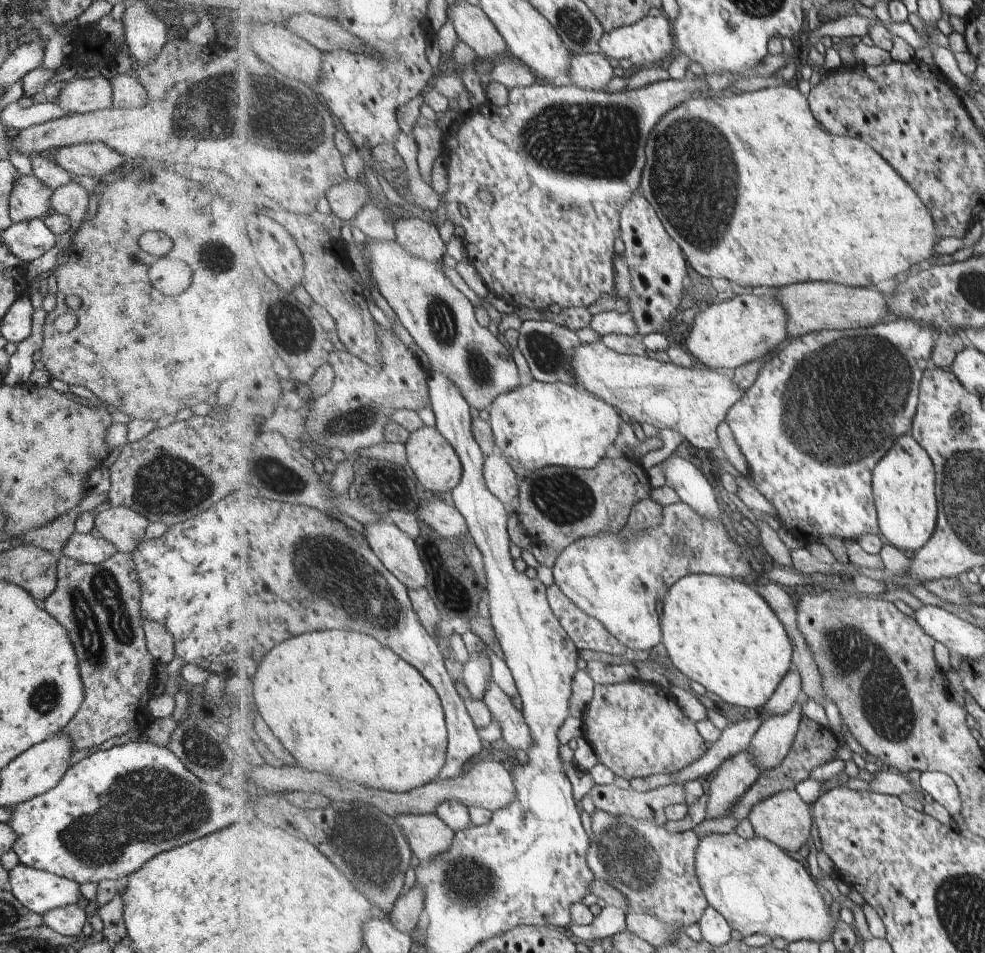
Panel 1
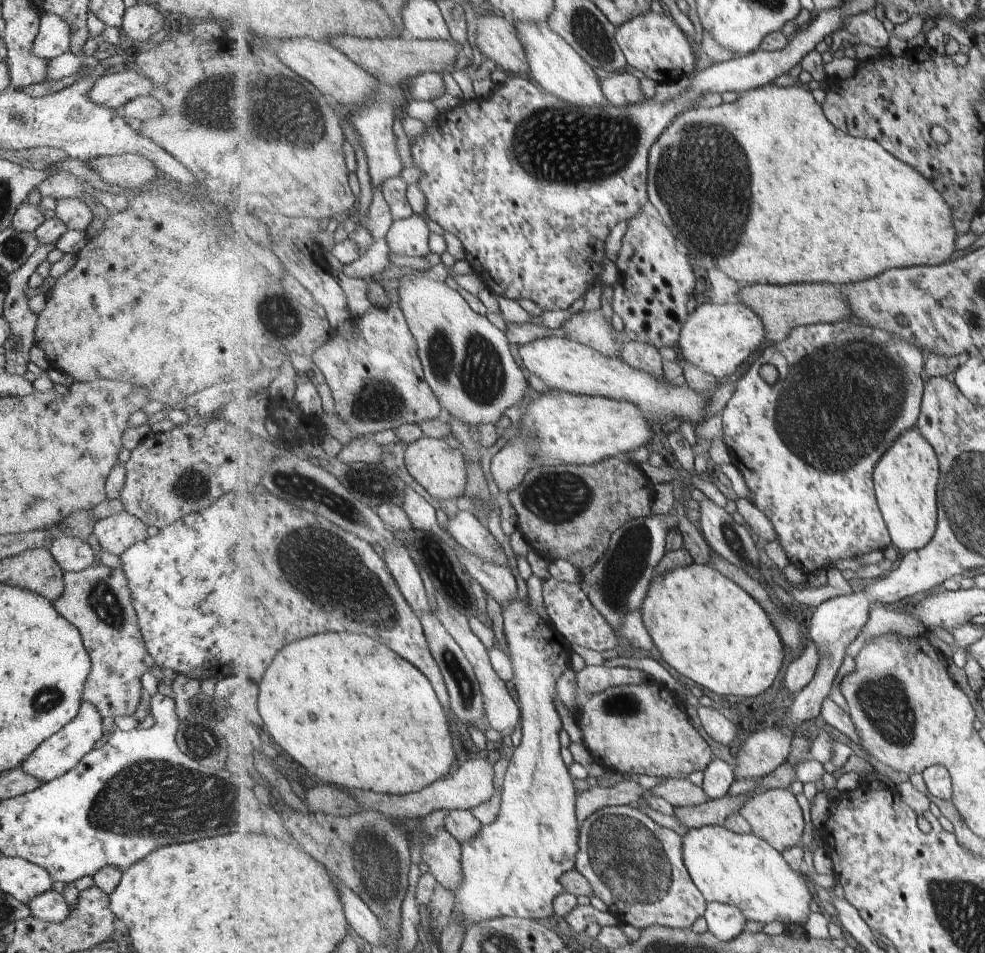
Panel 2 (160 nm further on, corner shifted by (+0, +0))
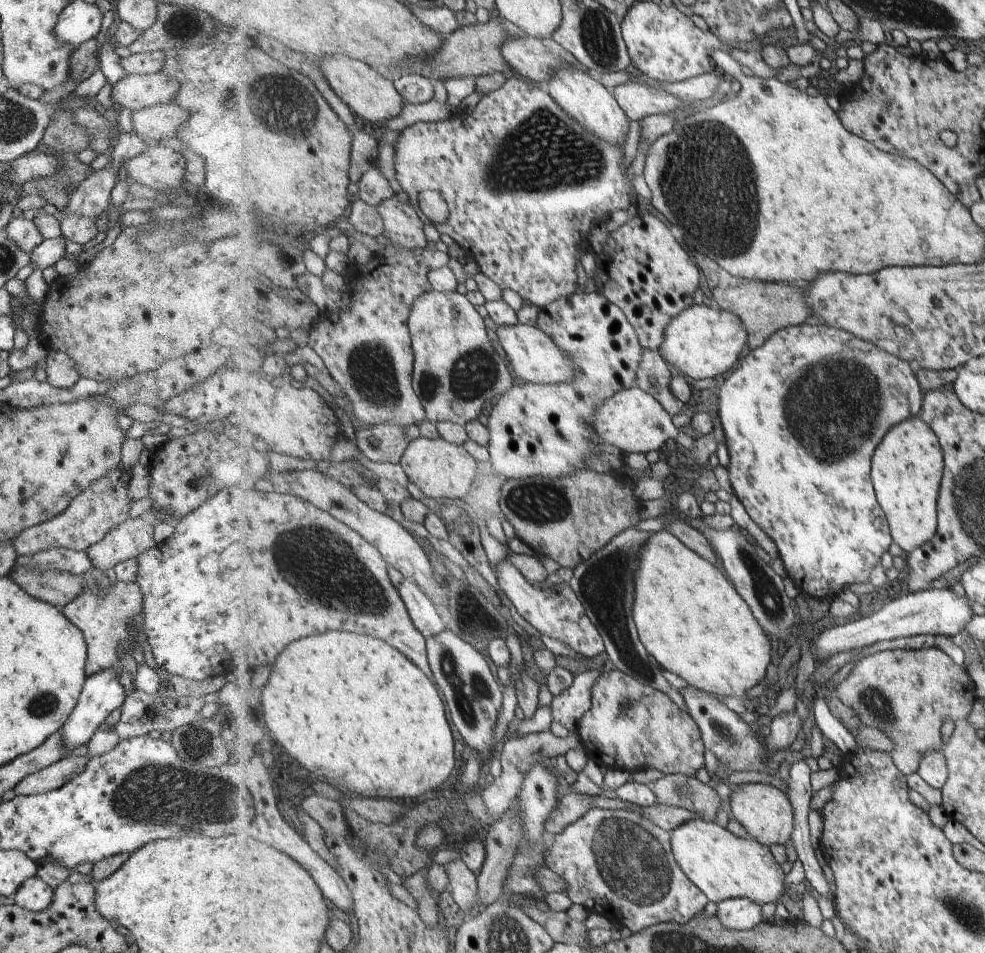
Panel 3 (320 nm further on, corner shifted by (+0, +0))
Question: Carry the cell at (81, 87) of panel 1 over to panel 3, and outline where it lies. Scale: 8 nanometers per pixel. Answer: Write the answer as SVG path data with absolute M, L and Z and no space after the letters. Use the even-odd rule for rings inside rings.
M159 73L128 74L117 81L110 91L112 105L130 111L141 110L155 104L168 104L179 90L177 81Z

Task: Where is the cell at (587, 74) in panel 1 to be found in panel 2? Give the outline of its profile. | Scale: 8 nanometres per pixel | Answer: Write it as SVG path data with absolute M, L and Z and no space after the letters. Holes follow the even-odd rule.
M629 70L614 73L610 78L601 79L605 98L614 106L627 106L633 102L645 102L647 96L641 88L641 80L630 74Z

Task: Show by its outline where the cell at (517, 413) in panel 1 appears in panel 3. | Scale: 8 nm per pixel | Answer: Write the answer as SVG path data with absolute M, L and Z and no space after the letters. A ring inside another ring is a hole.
M639 386L622 390L607 399L598 409L594 420L598 442L602 447L616 446L622 454L631 452L659 451L667 440L675 440L680 430L673 424L672 414L652 394Z

